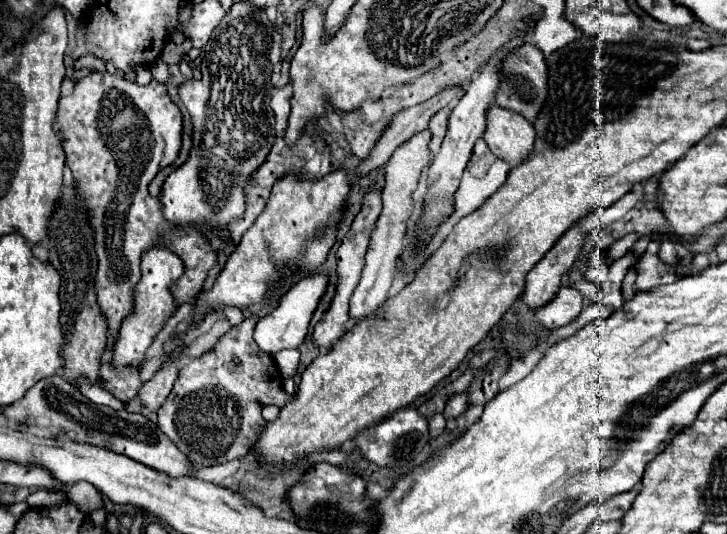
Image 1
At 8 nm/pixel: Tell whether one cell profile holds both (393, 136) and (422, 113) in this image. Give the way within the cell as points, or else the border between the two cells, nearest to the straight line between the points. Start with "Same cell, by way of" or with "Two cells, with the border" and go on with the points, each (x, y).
Same cell, by way of (403, 120)

